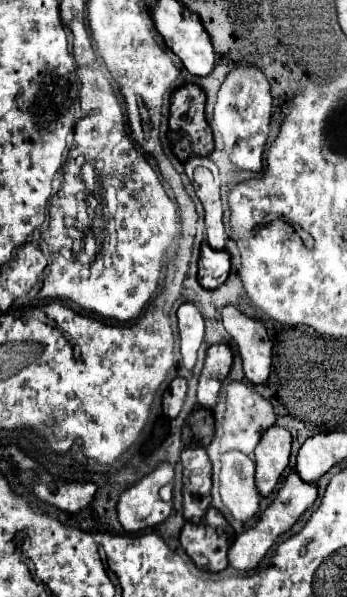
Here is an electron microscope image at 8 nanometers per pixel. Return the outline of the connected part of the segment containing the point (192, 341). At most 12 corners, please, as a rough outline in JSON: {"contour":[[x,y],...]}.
{"contour":[[194,304],[178,308],[180,348],[188,370],[204,340],[204,318]]}

